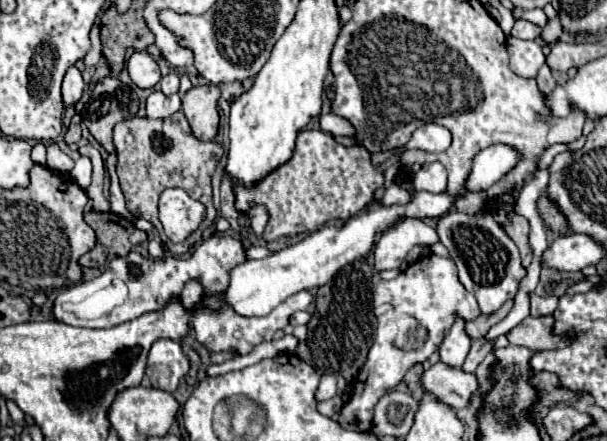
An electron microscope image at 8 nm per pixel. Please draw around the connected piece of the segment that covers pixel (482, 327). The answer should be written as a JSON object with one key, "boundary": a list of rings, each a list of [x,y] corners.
{"boundary":[[[507,300],[507,302],[505,302],[497,312],[493,312],[491,316],[485,316],[485,314],[477,316],[475,320],[467,322],[467,334],[469,334],[473,340],[475,340],[475,338],[483,338],[491,326],[495,326],[499,320],[503,320],[503,318],[509,314],[511,308],[513,308],[513,300]]]}

